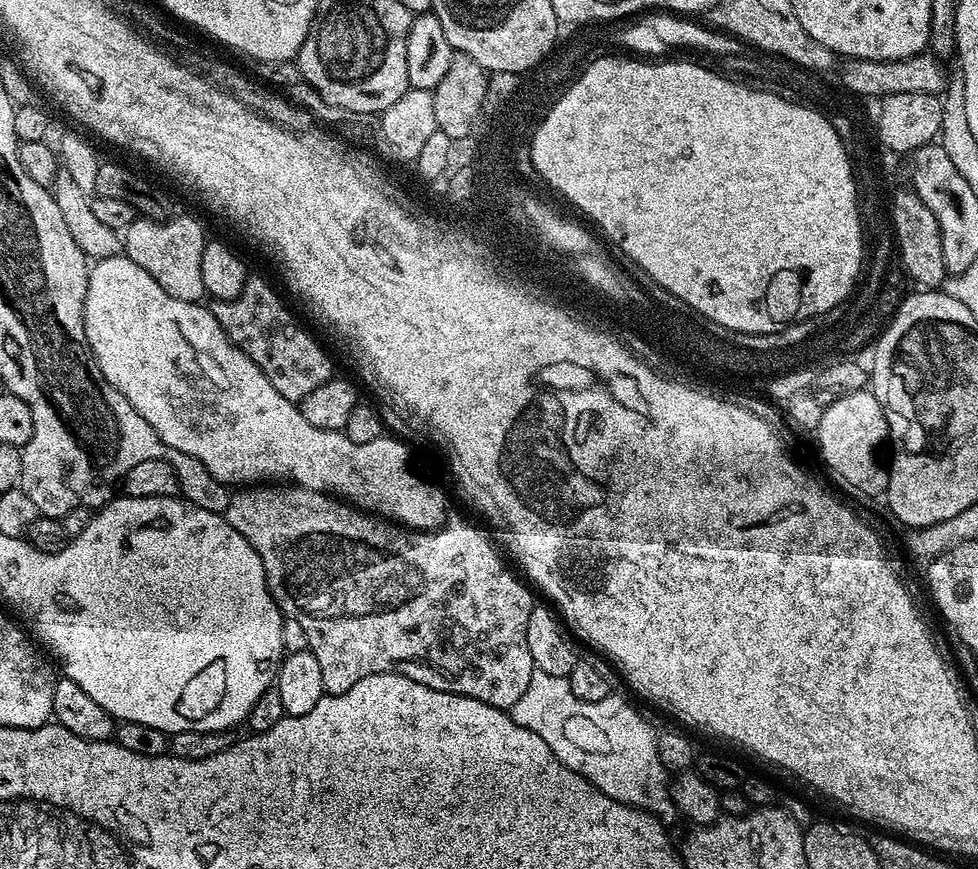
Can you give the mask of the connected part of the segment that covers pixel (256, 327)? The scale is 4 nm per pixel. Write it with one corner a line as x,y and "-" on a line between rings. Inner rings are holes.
256,274
249,275
242,294
238,294
238,298
217,300
211,305
210,310
225,334
260,367
262,374
266,374
266,378
270,378
270,386
274,386
274,390
278,390
282,398
298,402
322,382
333,379
332,360
324,353
323,346
292,317
291,310
280,301
279,294
262,277

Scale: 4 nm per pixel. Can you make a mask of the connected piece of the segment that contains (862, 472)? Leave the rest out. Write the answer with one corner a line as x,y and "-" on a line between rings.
871,390
851,392
838,402
825,407
820,424
814,430
814,437
820,443
818,455
824,467
841,485
853,488
864,496
885,495
888,486
888,474
885,465
880,465
876,451
880,443
885,443
888,435
888,423
882,406

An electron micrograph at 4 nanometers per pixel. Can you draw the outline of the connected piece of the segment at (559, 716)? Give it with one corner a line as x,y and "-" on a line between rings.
533,671
530,686
526,686
522,698
514,702
510,715
514,722
518,722
518,726
534,730
534,734
538,734
538,738
542,738
542,742
550,746
561,764
565,764
579,776
585,776
595,788
602,790
602,794
623,804
631,804
634,808
643,808
644,811
659,816
664,822
677,815
670,795
670,772
658,754
657,733
652,733
651,726
634,709
628,708
620,694
602,698
602,702
586,702
572,693
567,676
554,678
554,674

